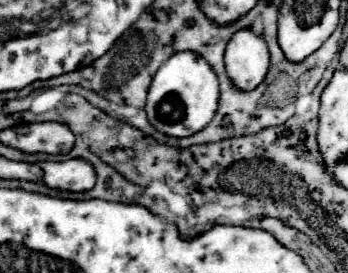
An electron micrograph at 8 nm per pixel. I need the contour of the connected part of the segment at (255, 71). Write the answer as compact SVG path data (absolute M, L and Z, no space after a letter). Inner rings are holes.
M242 28L228 40L224 60L234 84L250 90L264 80L270 64L270 52L264 36L252 32L250 28Z

